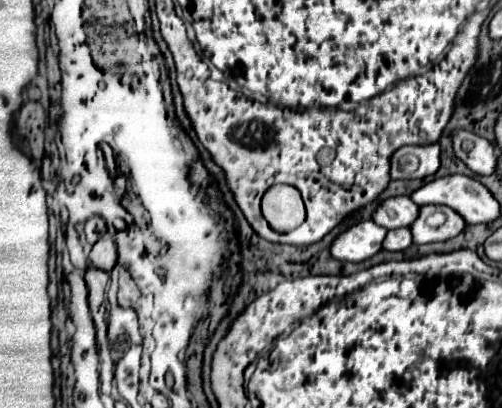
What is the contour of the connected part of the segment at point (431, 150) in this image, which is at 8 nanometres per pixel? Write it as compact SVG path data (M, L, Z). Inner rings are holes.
M439 143L407 145L391 157L391 179L423 179L439 169Z

